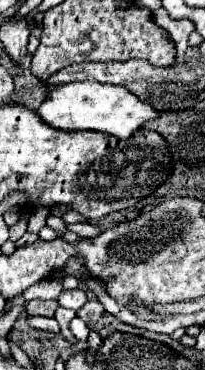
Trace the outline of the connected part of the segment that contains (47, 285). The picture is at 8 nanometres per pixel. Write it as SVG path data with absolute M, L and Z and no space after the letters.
M45 279L36 285L30 286L23 293L26 302L32 299L40 298L44 300L56 300L60 292L63 290L61 283Z

